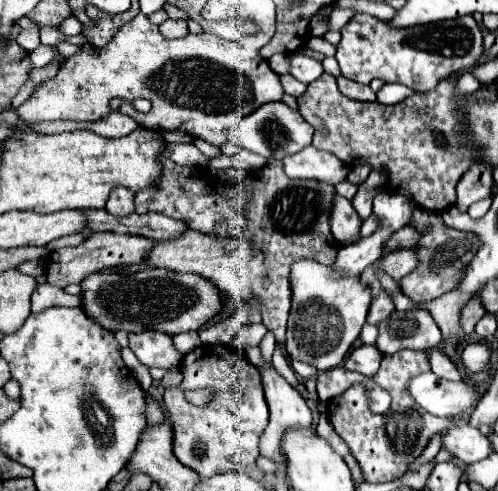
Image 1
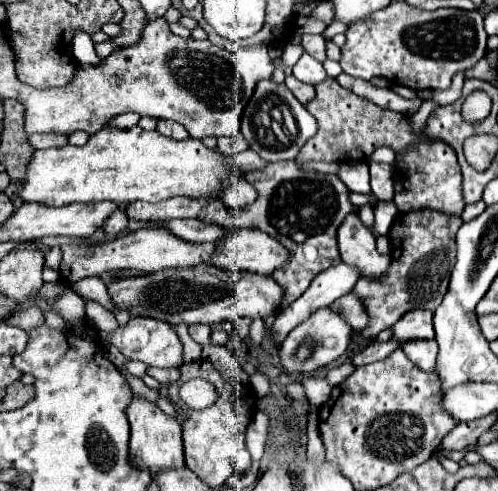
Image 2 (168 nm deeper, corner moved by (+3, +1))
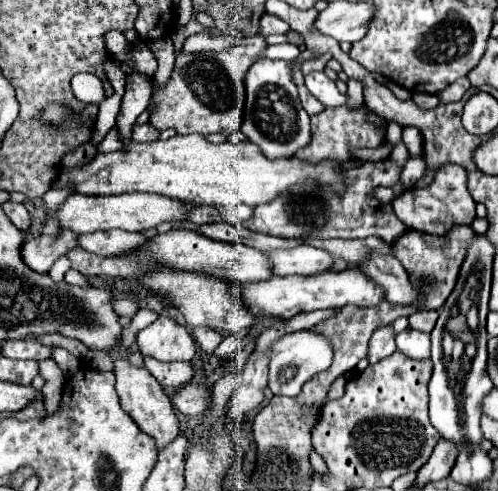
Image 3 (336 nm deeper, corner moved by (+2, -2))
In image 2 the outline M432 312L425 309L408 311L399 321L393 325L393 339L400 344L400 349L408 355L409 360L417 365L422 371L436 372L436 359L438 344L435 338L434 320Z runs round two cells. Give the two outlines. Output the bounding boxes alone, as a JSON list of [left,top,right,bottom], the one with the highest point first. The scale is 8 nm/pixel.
[[393,309,434,344],[400,339,438,372]]

